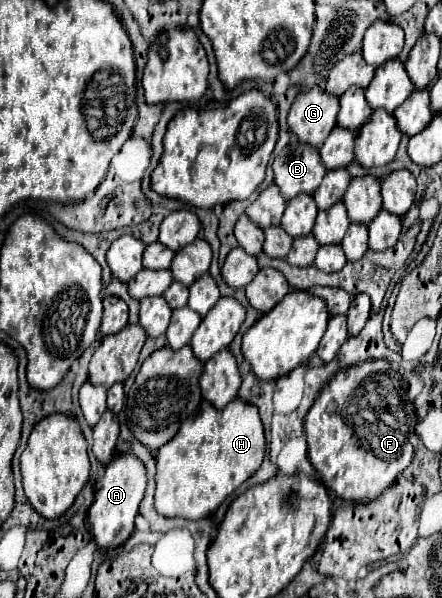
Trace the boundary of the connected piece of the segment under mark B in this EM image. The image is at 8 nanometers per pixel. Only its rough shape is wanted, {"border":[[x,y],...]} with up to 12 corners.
{"border":[[295,137],[275,157],[285,201],[315,193],[327,169],[319,151]]}

